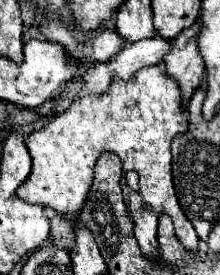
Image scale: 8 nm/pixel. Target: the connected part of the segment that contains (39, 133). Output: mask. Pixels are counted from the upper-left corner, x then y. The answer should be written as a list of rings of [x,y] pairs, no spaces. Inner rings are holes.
[[[42,16],[38,28],[46,36],[46,40],[60,44],[70,56],[70,68],[74,76],[62,86],[58,98],[70,96],[72,102],[68,110],[52,112],[48,124],[40,130],[34,130],[26,138],[26,148],[32,156],[32,172],[26,182],[20,184],[20,188],[16,190],[18,198],[40,206],[52,206],[56,212],[74,220],[88,196],[96,158],[104,150],[110,150],[120,156],[124,172],[136,170],[140,176],[136,190],[132,190],[124,180],[122,192],[134,222],[134,236],[142,252],[146,256],[154,256],[158,252],[156,218],[162,212],[172,216],[180,242],[188,250],[196,252],[198,234],[194,232],[194,226],[178,204],[170,170],[170,142],[176,134],[186,132],[188,124],[188,112],[182,104],[182,90],[178,88],[178,82],[166,76],[166,72],[158,66],[146,66],[138,70],[130,80],[118,80],[118,76],[114,76],[110,88],[104,94],[80,96],[82,80],[92,68],[92,64],[102,64],[114,58],[114,54],[118,54],[118,50],[122,50],[128,40],[124,40],[116,30],[96,30],[80,38],[74,28],[52,16]]]

